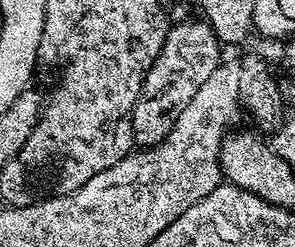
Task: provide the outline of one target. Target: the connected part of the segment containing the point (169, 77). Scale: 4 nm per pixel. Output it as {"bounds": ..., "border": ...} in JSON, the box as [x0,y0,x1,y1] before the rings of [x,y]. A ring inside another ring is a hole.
{"bounds":[133,22,223,148],"border":[[[201,22],[170,27],[164,48],[142,82],[142,94],[133,110],[134,141],[138,147],[148,148],[161,143],[171,133],[176,120],[195,98],[199,88],[221,64],[223,48],[217,34],[209,23]]]}

